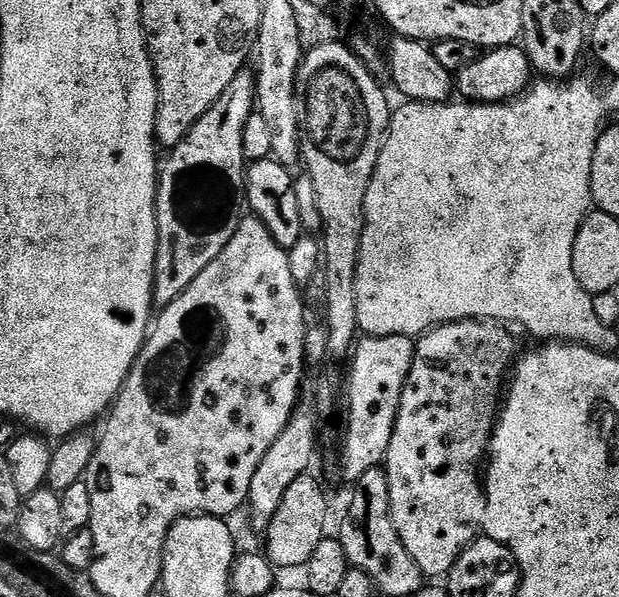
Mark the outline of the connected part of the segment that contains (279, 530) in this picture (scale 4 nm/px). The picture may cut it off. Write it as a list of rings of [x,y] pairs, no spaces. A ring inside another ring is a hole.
[[[311,473],[302,475],[293,481],[293,485],[289,485],[281,506],[277,508],[277,513],[273,513],[273,521],[267,526],[265,554],[276,568],[306,568],[309,557],[313,557],[317,545],[321,545],[325,537],[326,531],[323,530],[327,527],[327,495],[313,476]]]

